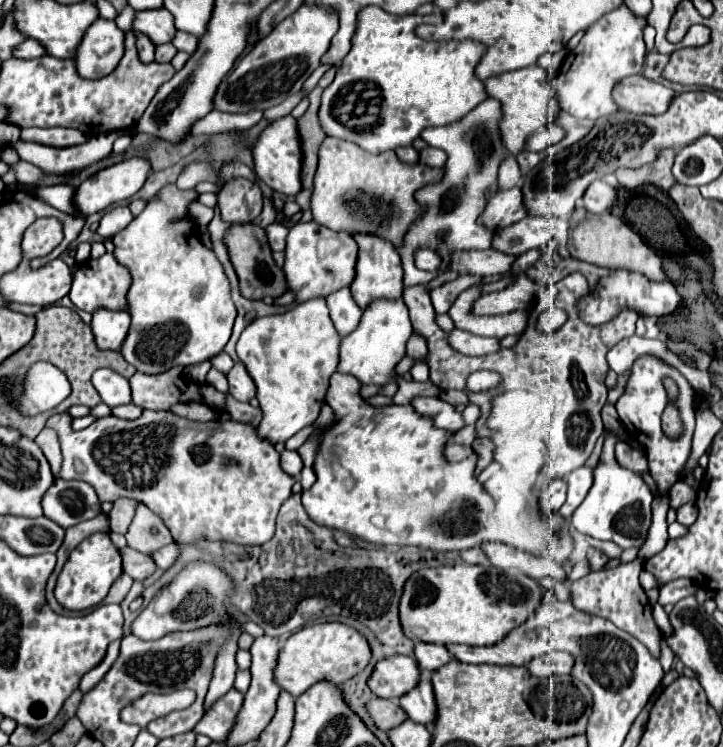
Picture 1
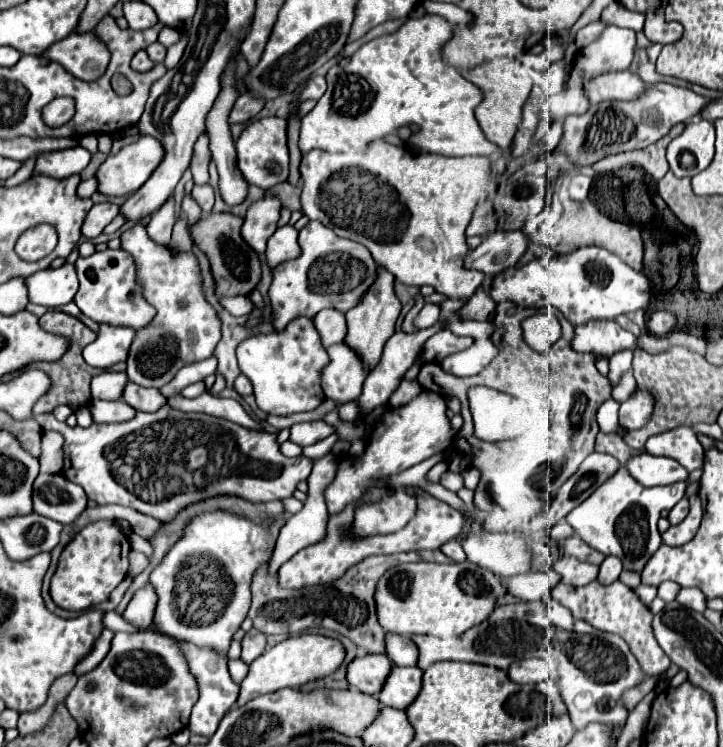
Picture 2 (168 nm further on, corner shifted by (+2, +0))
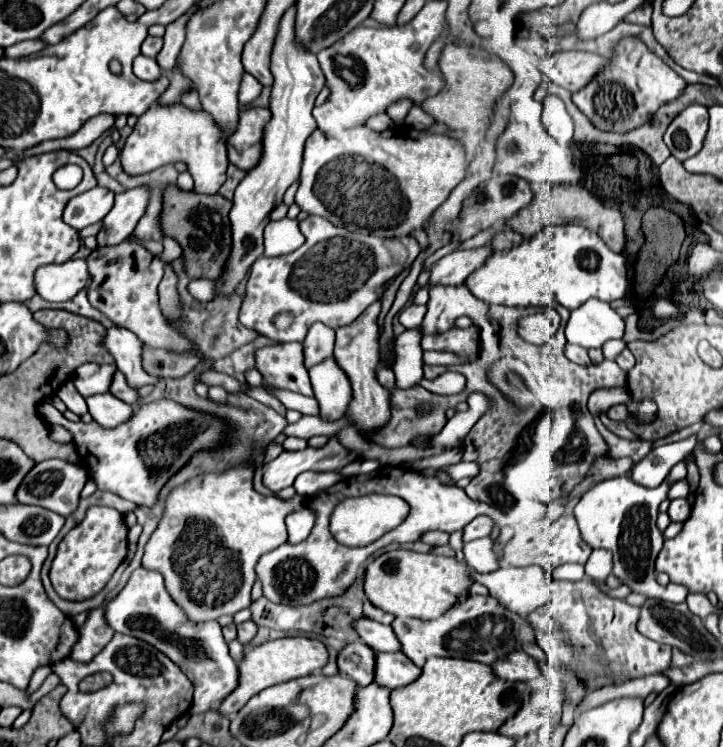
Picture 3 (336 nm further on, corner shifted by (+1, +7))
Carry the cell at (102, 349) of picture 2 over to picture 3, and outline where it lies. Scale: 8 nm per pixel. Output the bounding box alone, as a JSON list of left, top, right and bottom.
[103,326,159,388]

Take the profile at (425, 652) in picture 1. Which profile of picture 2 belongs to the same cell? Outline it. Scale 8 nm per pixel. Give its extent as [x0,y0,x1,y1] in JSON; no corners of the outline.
[384,633,418,667]

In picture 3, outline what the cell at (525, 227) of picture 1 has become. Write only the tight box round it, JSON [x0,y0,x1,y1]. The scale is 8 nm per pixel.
[429,244,493,286]

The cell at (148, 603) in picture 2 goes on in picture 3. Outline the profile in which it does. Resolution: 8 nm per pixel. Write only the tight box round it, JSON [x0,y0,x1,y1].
[105,568,239,714]

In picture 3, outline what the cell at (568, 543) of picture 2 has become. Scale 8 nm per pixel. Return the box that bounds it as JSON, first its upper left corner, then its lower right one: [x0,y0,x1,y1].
[501,514,593,574]

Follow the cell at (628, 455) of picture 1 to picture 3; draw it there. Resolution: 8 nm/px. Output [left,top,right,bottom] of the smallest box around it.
[631,436,697,488]

